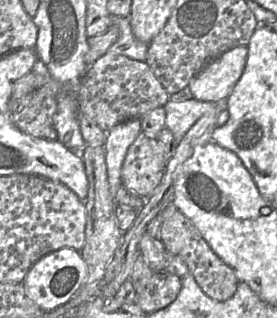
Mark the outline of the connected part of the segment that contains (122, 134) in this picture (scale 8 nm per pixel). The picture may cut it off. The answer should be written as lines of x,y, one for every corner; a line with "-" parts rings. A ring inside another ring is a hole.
128,119
107,132
105,149
105,162
110,192
116,195
121,183
122,165
130,145
141,132
140,119

